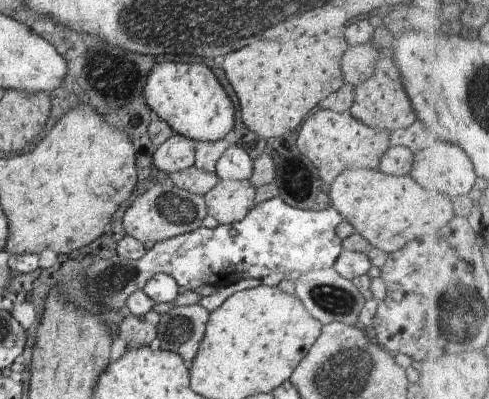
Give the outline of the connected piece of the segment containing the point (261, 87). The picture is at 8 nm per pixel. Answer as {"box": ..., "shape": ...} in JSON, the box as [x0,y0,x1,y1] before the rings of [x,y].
{"box":[222,33,348,139],"shape":[[[343,33],[337,36],[321,34],[321,36],[301,37],[299,40],[279,42],[279,44],[261,40],[255,46],[245,46],[224,56],[222,67],[239,100],[243,124],[252,134],[259,134],[266,139],[279,138],[287,132],[297,130],[321,100],[332,92],[337,92],[345,83],[341,63],[343,53],[348,47]]]}

